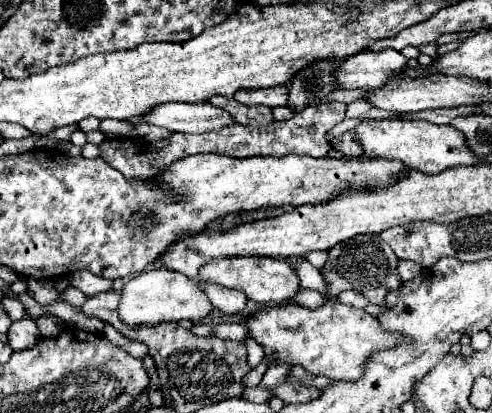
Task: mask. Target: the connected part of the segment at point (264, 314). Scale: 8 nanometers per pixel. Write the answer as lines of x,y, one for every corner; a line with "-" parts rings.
341,301
325,303
323,307
311,311
297,303
287,303
283,307
273,307
269,311
259,311
255,317
247,319
249,337
265,347
265,355
273,351
279,355
277,363
301,365
305,371
315,375
325,375
339,381
355,381
363,375
365,363
377,351
391,349
405,341
403,333
391,333
383,329
377,317
363,309
343,305

